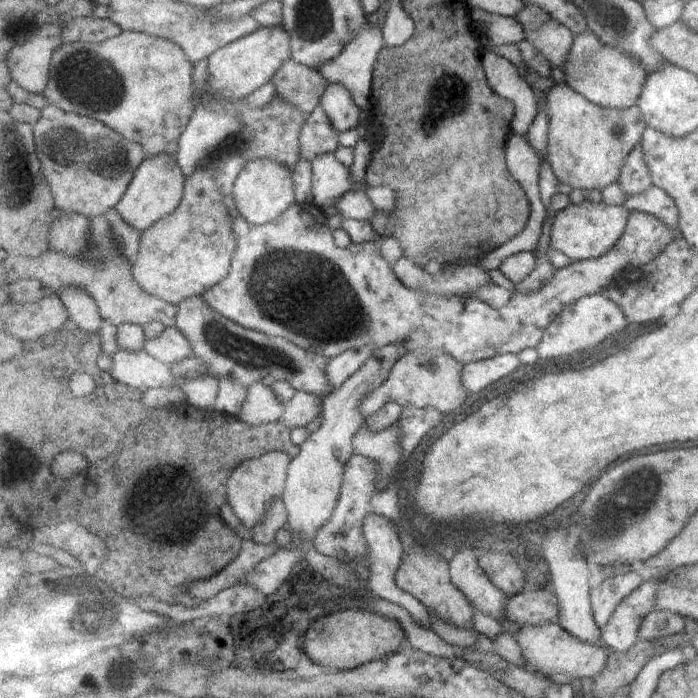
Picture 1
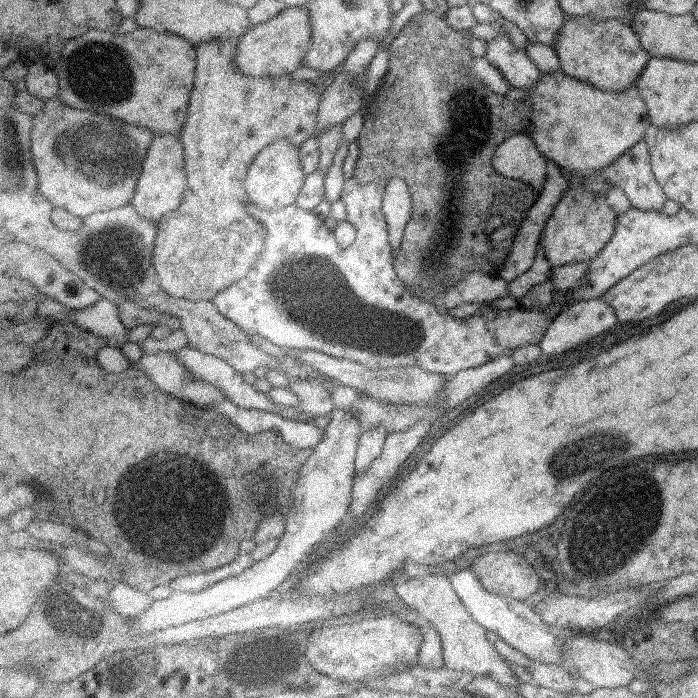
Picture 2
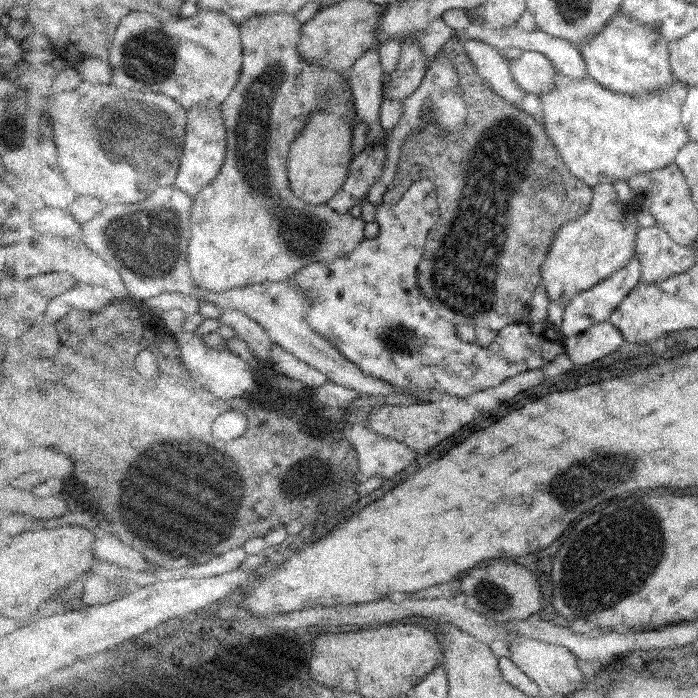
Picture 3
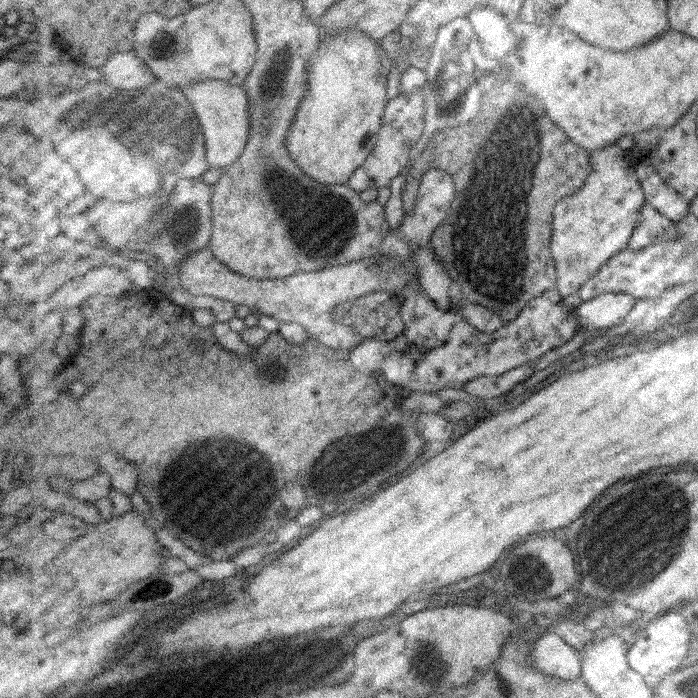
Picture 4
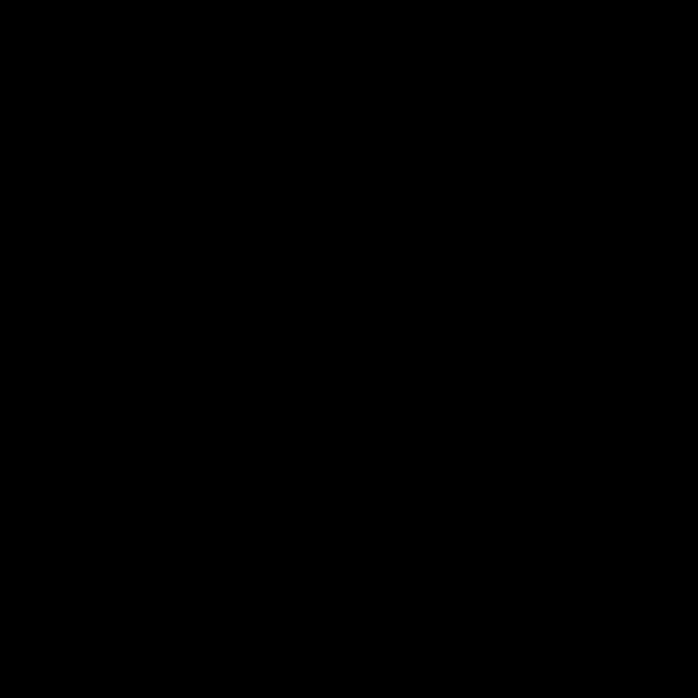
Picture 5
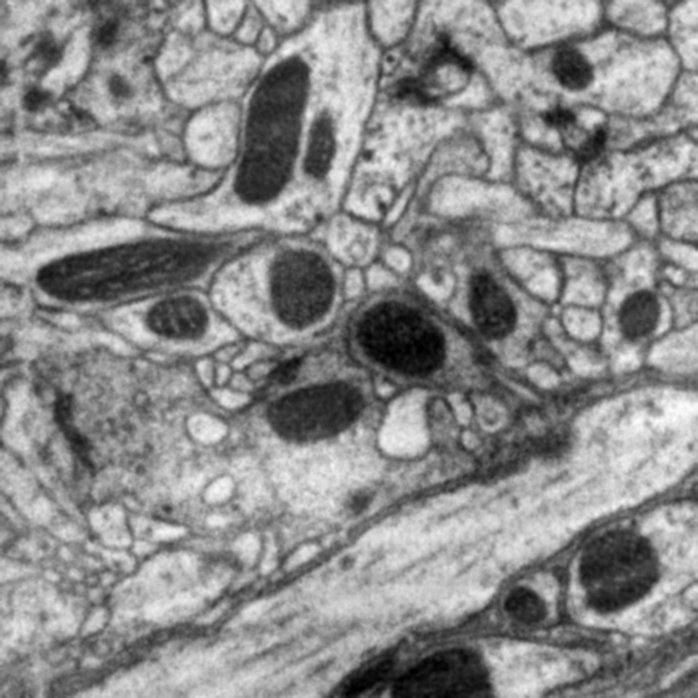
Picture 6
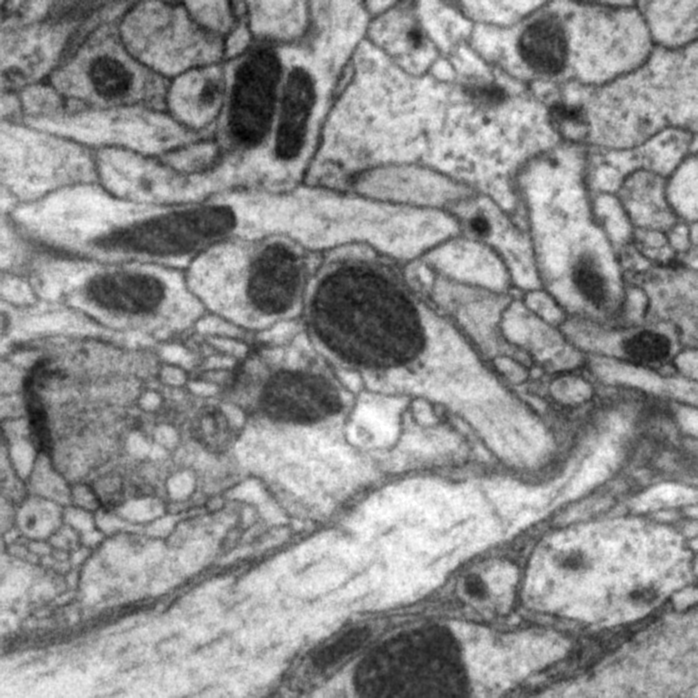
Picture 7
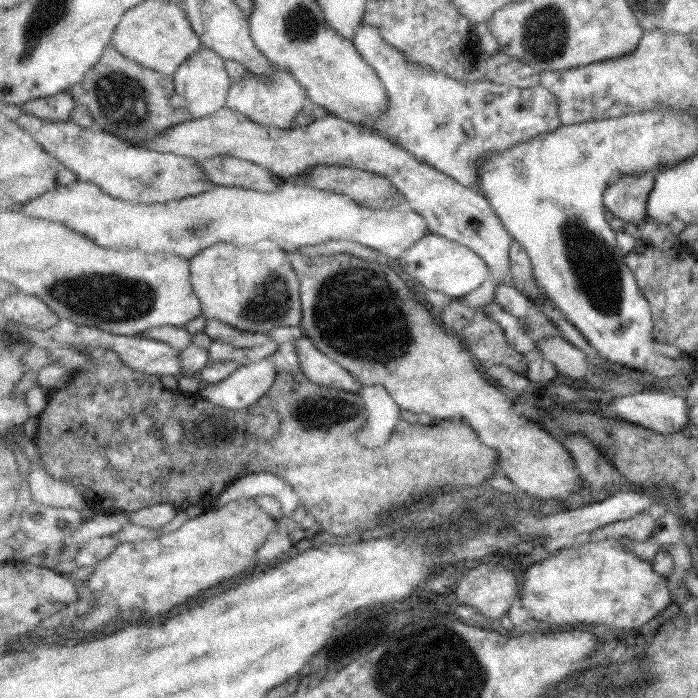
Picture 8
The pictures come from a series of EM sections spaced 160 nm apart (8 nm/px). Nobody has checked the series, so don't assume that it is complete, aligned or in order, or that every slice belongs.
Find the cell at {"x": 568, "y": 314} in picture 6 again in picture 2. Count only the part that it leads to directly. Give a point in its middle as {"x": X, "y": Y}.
{"x": 587, "y": 319}

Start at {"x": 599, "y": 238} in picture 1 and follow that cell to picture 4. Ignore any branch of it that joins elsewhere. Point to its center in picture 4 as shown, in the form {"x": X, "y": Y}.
{"x": 593, "y": 227}

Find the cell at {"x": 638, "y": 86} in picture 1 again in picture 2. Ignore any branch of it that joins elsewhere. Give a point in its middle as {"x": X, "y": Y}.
{"x": 607, "y": 54}

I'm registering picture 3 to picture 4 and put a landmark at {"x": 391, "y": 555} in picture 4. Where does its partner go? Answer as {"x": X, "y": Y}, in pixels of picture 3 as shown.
{"x": 353, "y": 573}

